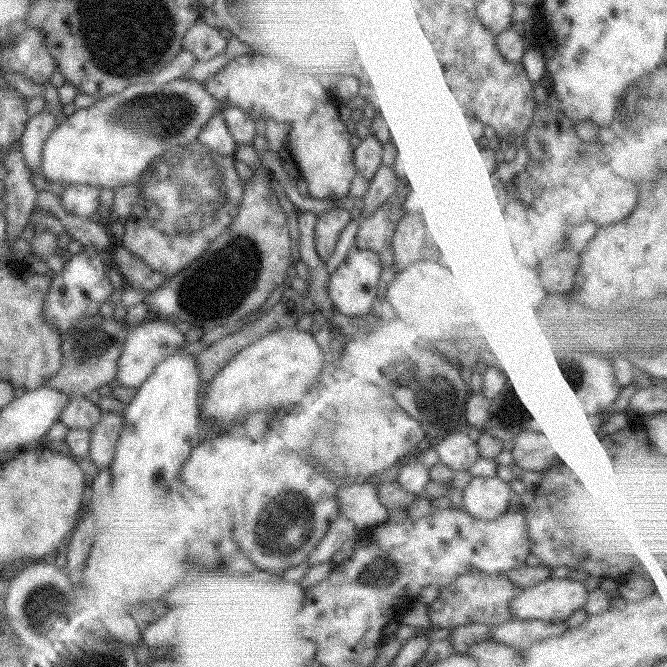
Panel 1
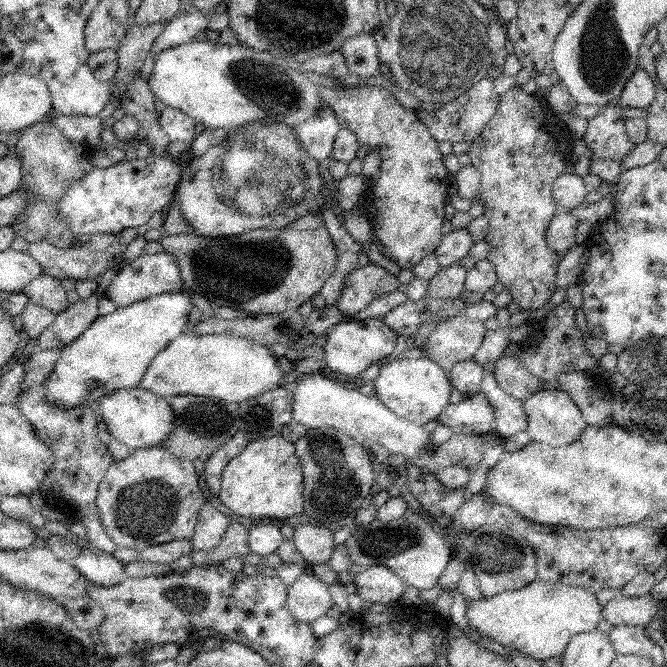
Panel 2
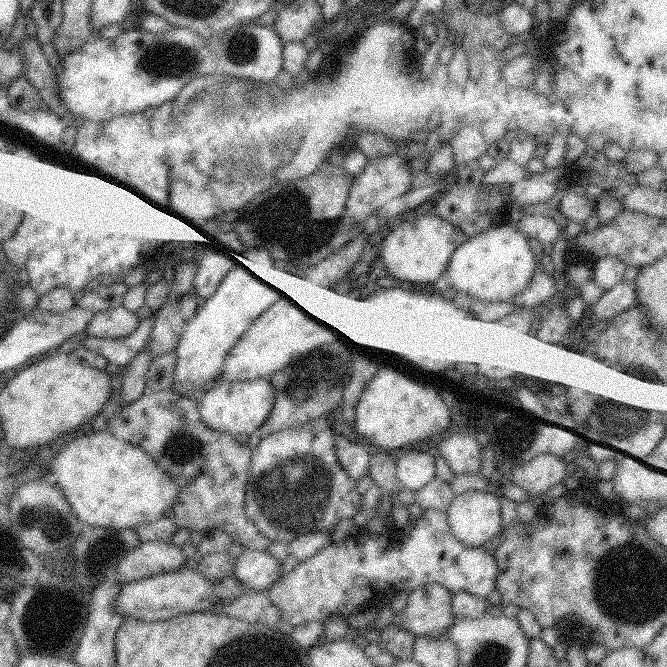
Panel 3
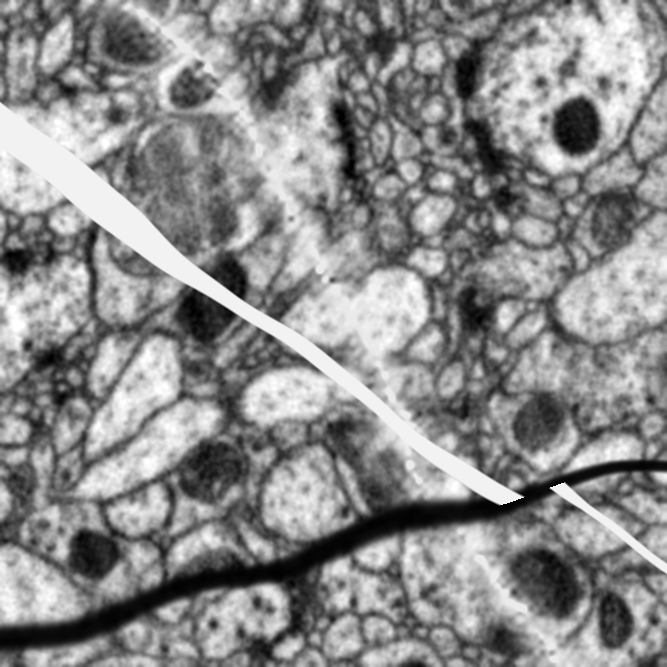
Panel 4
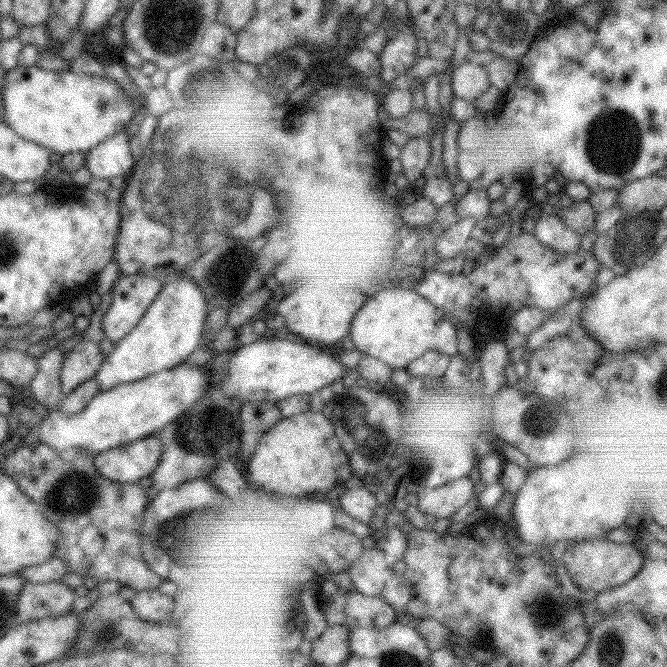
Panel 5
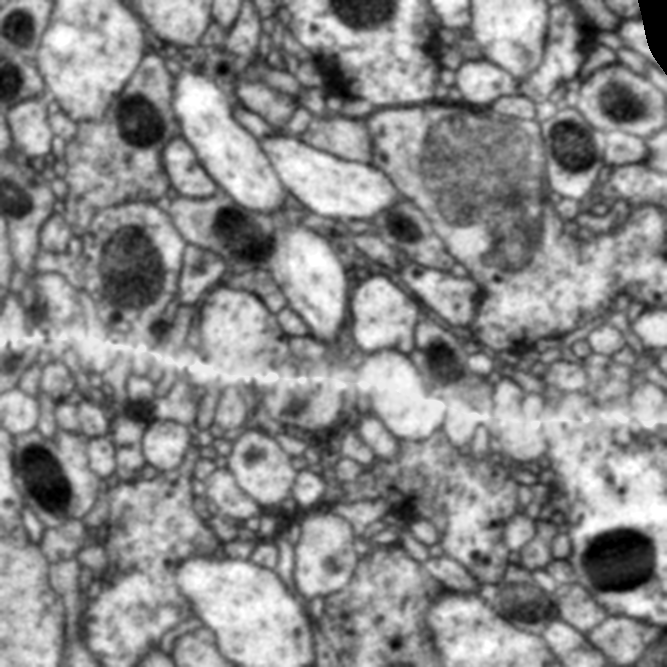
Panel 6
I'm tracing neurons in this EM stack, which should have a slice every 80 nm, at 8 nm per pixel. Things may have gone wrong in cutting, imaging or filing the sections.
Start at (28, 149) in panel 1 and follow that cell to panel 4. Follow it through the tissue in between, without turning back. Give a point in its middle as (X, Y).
(57, 51)

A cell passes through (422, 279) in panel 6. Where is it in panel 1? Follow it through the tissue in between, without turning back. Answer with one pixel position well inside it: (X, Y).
(328, 227)

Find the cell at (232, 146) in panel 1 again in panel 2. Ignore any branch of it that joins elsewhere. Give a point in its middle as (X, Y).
(319, 135)

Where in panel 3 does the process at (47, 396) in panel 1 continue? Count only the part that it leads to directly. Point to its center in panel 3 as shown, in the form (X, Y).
(42, 331)

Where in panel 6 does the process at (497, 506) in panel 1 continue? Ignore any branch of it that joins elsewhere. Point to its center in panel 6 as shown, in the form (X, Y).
(164, 445)

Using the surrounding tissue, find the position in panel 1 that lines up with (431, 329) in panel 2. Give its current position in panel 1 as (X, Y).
(396, 233)

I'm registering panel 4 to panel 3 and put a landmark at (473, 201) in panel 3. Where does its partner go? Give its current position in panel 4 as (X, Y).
(367, 246)

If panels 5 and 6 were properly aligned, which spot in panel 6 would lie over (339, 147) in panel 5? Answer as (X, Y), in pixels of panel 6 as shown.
(549, 297)

